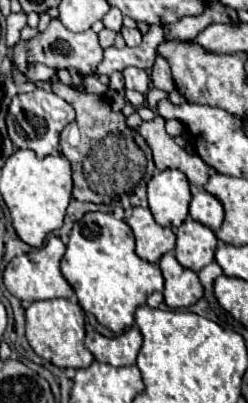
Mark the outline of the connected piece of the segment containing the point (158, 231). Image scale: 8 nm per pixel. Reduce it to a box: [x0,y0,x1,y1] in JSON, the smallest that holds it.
[124,207,176,263]

